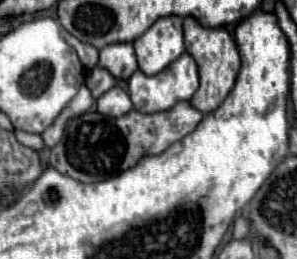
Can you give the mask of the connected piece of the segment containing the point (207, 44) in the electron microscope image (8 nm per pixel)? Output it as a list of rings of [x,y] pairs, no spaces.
[[[186,17],[184,43],[186,43],[186,51],[196,59],[200,71],[200,87],[192,97],[192,105],[204,115],[212,113],[234,87],[236,75],[240,71],[240,55],[238,55],[236,41],[230,35],[230,31],[226,31],[224,27],[204,27],[194,17]]]

